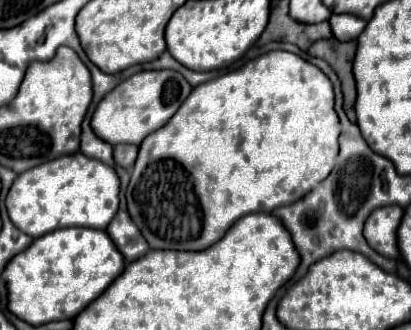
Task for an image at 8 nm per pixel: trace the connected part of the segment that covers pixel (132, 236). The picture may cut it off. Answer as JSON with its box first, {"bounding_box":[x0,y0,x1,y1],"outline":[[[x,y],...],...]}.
{"bounding_box":[107,212,149,262],"outline":[[[117,212],[117,216],[107,226],[107,234],[117,244],[117,250],[125,256],[127,262],[141,258],[149,250],[147,240],[141,236],[139,228],[133,224],[127,212]]]}

